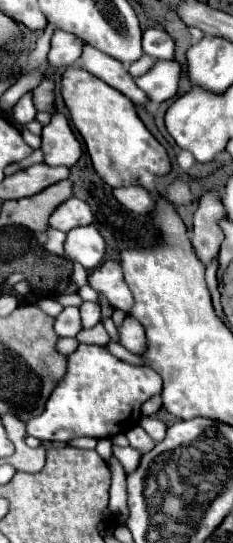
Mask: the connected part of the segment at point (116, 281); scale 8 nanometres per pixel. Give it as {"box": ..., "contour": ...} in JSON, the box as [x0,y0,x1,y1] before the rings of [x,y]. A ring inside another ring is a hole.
{"box":[89,259,135,313],"contour":[[[115,259],[103,261],[97,269],[89,271],[89,285],[107,297],[113,309],[119,309],[123,313],[129,313],[135,299],[131,291],[127,289],[127,283],[123,279],[123,269],[121,263]]]}

